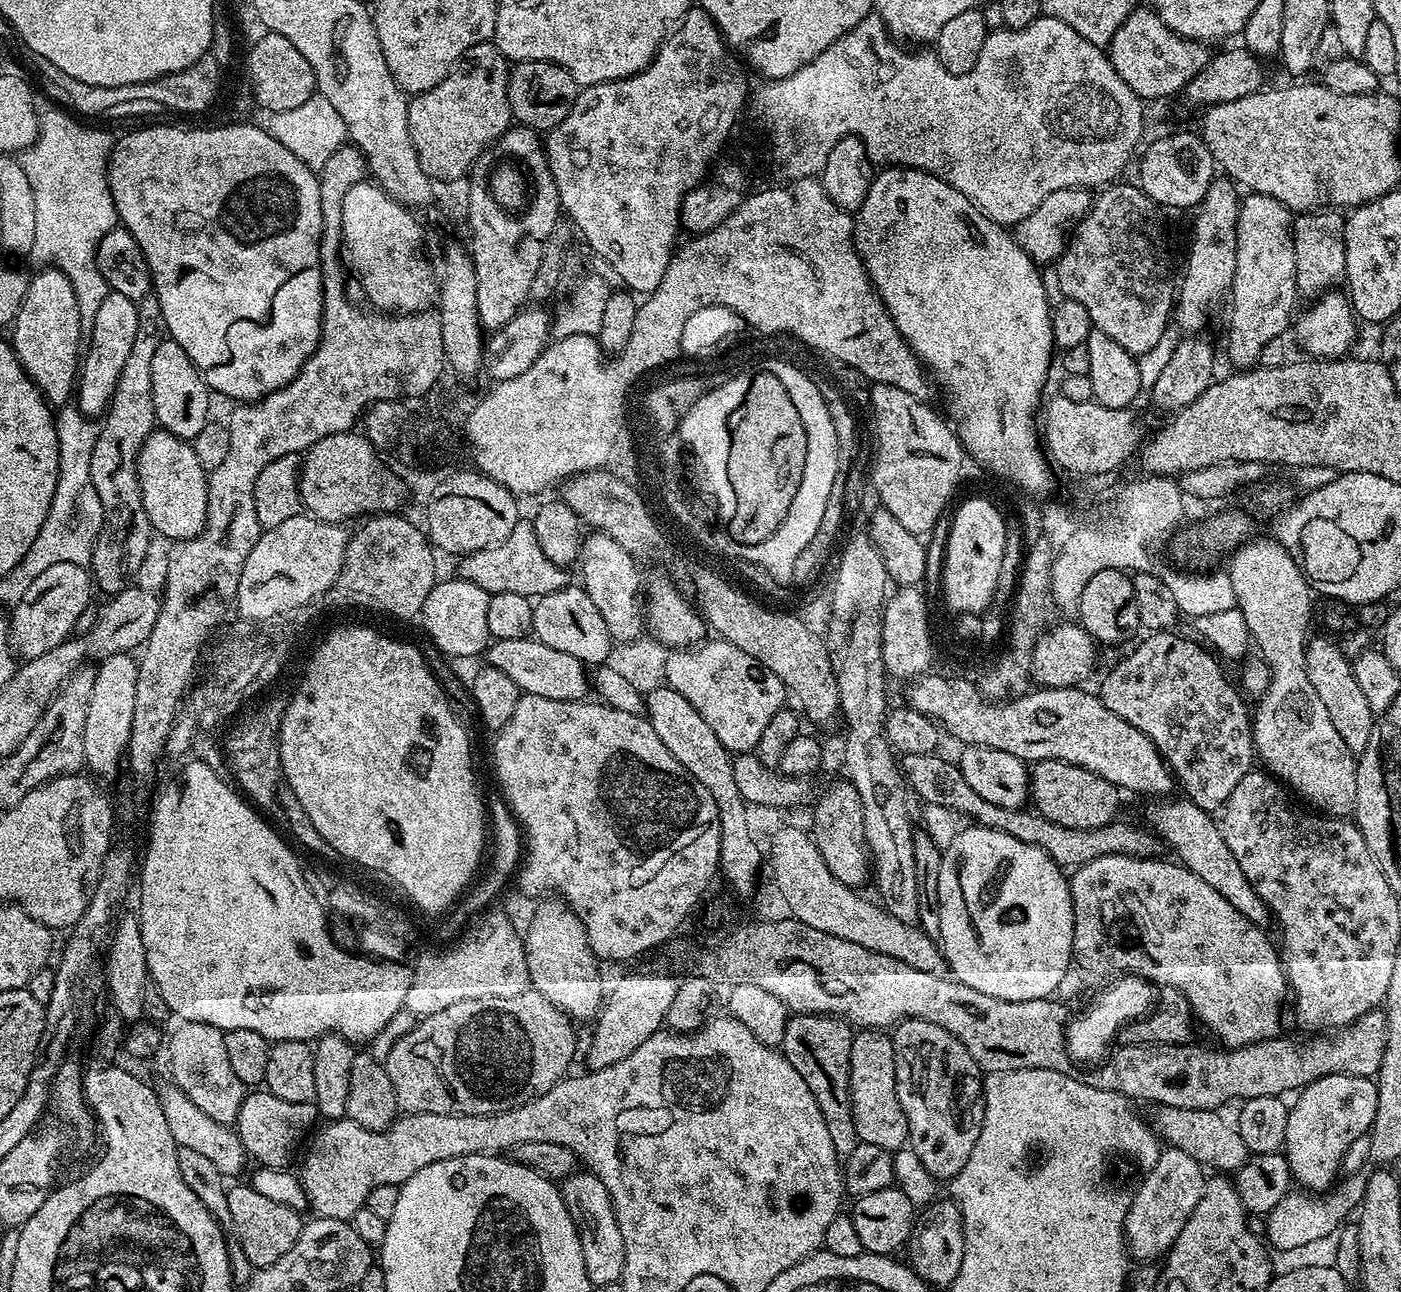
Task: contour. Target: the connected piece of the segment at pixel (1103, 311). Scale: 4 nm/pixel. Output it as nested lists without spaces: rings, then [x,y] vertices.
[[[1113,182],[1103,189],[1092,202],[1092,209],[1072,229],[1068,244],[1056,268],[1056,280],[1067,299],[1086,306],[1092,327],[1114,338],[1118,346],[1130,350],[1135,357],[1146,354],[1157,345],[1164,332],[1169,331],[1174,316],[1174,280],[1172,284],[1172,256],[1164,237],[1161,209],[1135,183]]]

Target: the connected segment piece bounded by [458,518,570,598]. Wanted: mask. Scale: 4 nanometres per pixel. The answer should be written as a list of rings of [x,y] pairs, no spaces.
[[[522,518],[510,530],[510,534],[502,542],[490,546],[486,550],[471,552],[469,556],[459,557],[459,579],[474,582],[474,586],[482,586],[489,596],[494,594],[522,594],[529,598],[539,598],[546,594],[554,594],[560,588],[569,587],[569,573],[565,569],[554,566],[546,554],[542,554],[542,546],[538,546],[538,538],[534,538],[534,530],[527,519]]]

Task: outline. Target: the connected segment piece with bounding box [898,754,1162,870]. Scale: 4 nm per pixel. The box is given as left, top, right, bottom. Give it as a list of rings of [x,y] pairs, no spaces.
[[[903,754],[898,763],[904,774],[905,785],[915,799],[917,796],[924,804],[946,806],[967,818],[973,825],[1010,834],[1010,838],[1018,838],[1018,842],[1026,842],[1026,846],[1038,846],[1038,850],[1042,850],[1065,870],[1081,868],[1086,862],[1094,862],[1094,858],[1106,858],[1106,854],[1122,854],[1147,860],[1161,855],[1162,841],[1155,832],[1147,827],[1144,829],[1136,824],[1127,824],[1123,818],[1117,818],[1111,824],[1097,828],[1058,826],[1027,807],[1007,808],[994,806],[994,802],[986,802],[986,798],[981,798],[967,785],[959,767],[953,761],[951,764],[950,761],[943,760],[940,754]]]

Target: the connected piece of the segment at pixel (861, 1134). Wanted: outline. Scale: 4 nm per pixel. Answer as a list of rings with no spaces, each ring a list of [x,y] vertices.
[[[860,1030],[853,1035],[850,1046],[850,1090],[848,1098],[859,1143],[882,1146],[895,1153],[908,1142],[906,1114],[898,1102],[894,1074],[894,1046],[891,1035],[880,1030]]]

